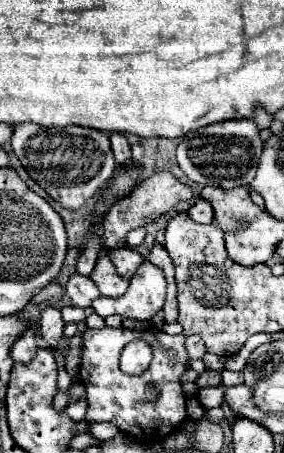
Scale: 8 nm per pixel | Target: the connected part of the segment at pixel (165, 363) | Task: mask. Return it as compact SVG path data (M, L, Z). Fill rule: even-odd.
M103 327L95 331L85 331L83 345L81 345L81 365L79 365L79 377L81 383L87 389L87 421L111 421L115 423L123 433L145 437L145 433L155 429L155 435L167 435L181 427L183 421L187 421L187 407L185 407L185 393L181 389L181 375L187 369L187 351L183 347L185 337L183 335L167 335L159 329L113 329ZM135 339L145 341L155 355L155 367L149 367L141 375L125 375L119 369L119 355L123 347ZM169 349L177 353L177 361L169 359Z

